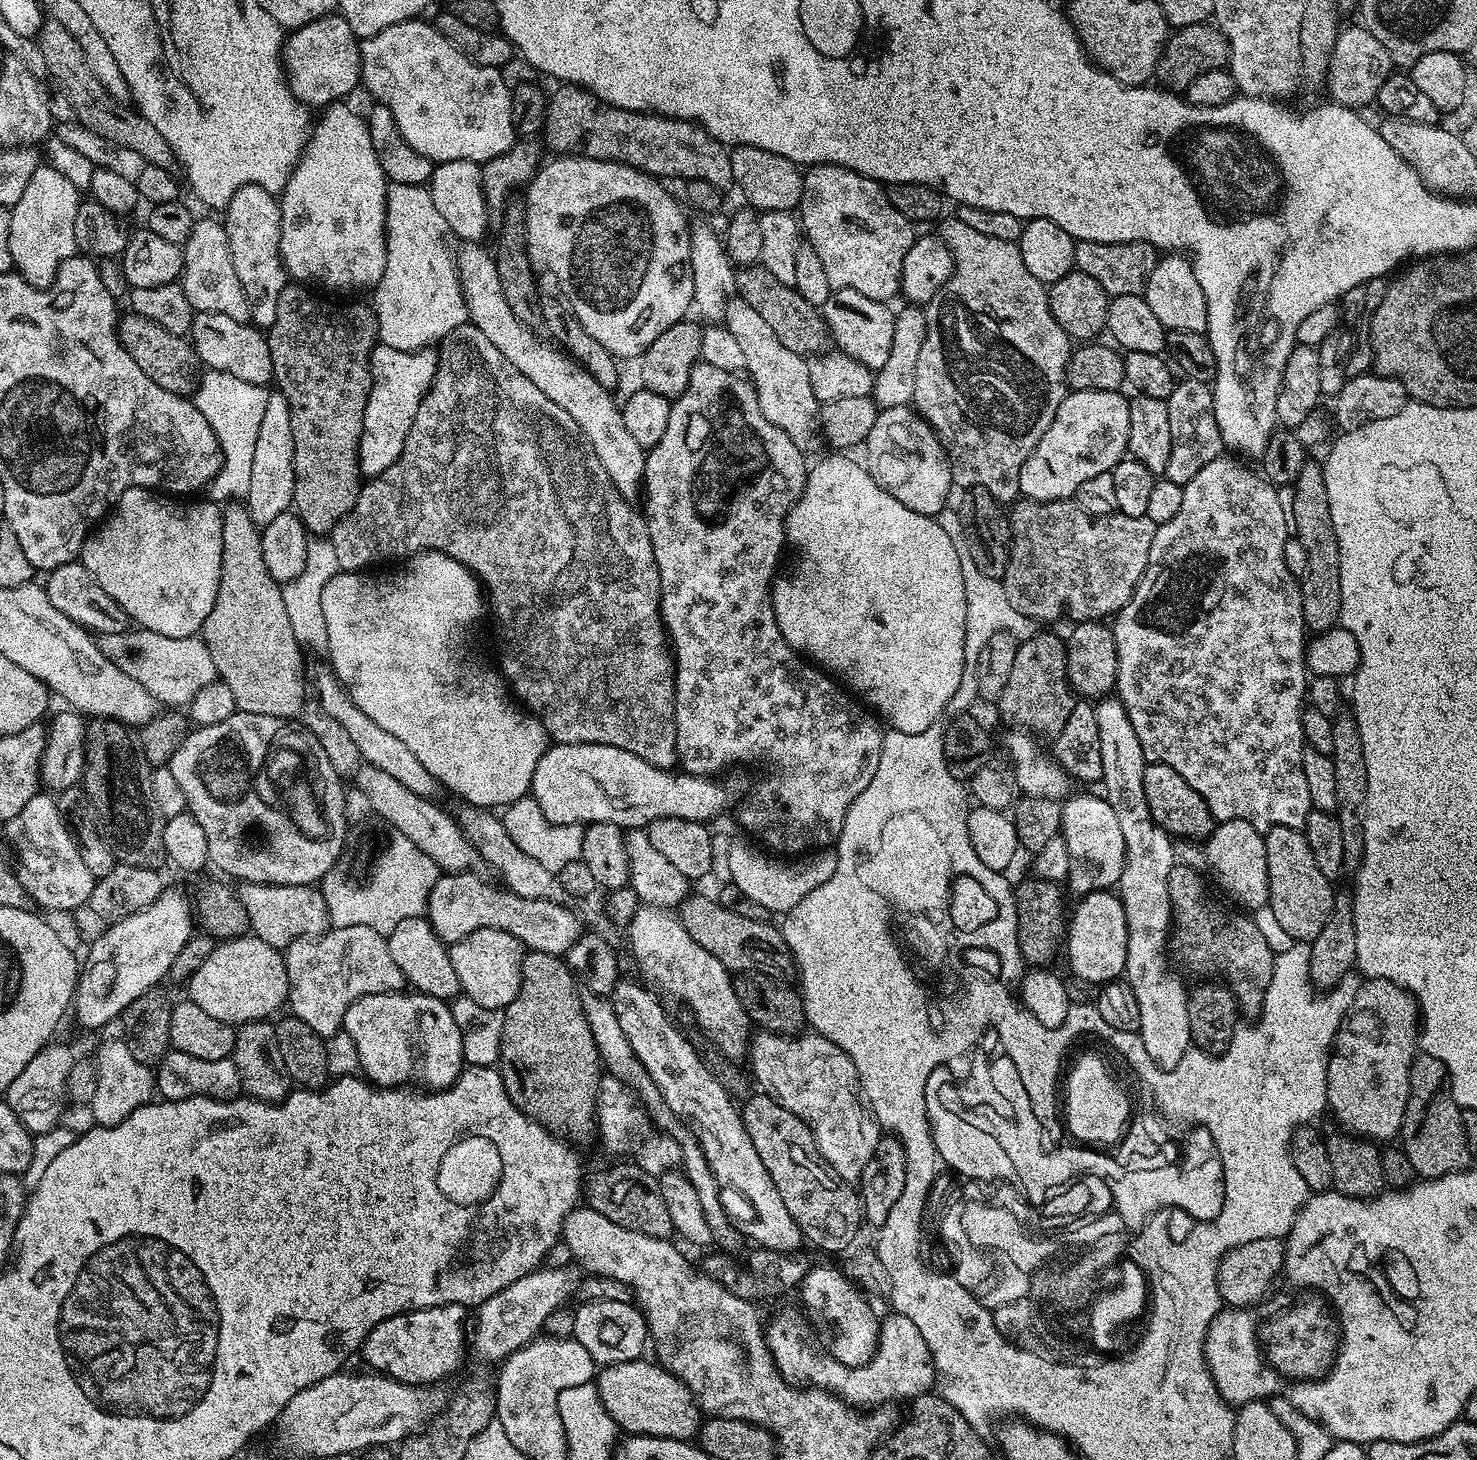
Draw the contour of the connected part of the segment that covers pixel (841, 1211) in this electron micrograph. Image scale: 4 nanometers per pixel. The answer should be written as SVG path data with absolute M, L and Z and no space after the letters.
M759 1095L750 1097L745 1104L742 1104L745 1128L754 1146L757 1147L758 1155L765 1163L766 1170L770 1172L770 1177L778 1186L778 1191L782 1194L786 1208L793 1215L794 1222L803 1229L807 1239L820 1244L824 1252L840 1252L843 1248L850 1247L852 1239L860 1232L860 1224L862 1225L862 1205L857 1189L839 1177L828 1164L826 1158L819 1152L815 1134L804 1124L802 1118L795 1117L771 1096Z

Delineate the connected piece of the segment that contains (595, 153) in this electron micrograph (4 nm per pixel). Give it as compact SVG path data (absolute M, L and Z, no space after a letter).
M561 83L557 88L560 89L556 93L553 91L548 97L542 133L542 140L556 151L553 153L560 156L583 156L585 160L614 160L618 164L629 164L631 168L657 178L661 172L672 172L672 168L676 168L676 172L688 172L684 180L710 182L710 186L721 190L733 187L734 182L728 179L729 149L699 124L691 120L674 120L670 116L619 108L575 84Z

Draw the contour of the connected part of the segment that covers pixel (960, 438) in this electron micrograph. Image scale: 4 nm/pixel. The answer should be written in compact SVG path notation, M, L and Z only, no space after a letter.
M955 218L945 219L938 229L938 235L952 256L952 273L948 281L934 294L934 298L924 308L926 318L926 338L922 342L922 350L918 353L918 366L914 369L914 394L912 404L915 411L924 417L932 431L940 438L948 463L952 466L952 483L957 489L982 487L1001 505L1008 506L1021 495L1020 471L1028 460L1028 455L1038 446L1039 440L1046 434L1050 422L1054 422L1055 412L1066 395L1065 368L1070 355L1070 338L1054 322L1054 314L1048 308L1048 288L1034 278L1022 260L1019 243L1002 242L1002 238L986 238L986 234L978 234L966 222Z

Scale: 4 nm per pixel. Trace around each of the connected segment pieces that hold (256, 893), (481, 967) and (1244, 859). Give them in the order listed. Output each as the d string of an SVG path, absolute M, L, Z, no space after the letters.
M241 883L238 895L246 906L251 935L262 938L270 946L284 950L293 940L307 936L323 936L330 927L326 898L319 887L302 884Z
M493 928L474 930L474 934L463 936L457 944L448 949L450 962L454 962L454 972L458 974L463 995L469 996L478 1006L501 1010L516 1000L525 951L518 938Z
M1245 819L1221 821L1207 839L1208 864L1219 886L1232 894L1248 910L1263 908L1269 896L1263 833L1250 826Z

